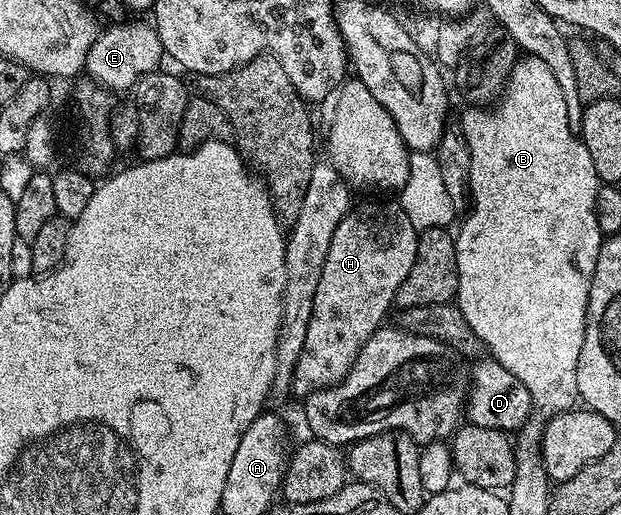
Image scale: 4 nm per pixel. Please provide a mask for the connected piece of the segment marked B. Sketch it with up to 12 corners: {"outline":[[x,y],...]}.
{"outline":[[522,54],[471,153],[455,304],[546,416],[578,406],[591,153]]}

